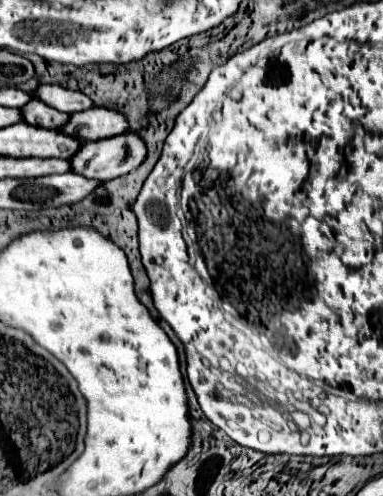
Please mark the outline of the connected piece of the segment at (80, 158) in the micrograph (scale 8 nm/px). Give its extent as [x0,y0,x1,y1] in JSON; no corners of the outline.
[72,133,144,181]

